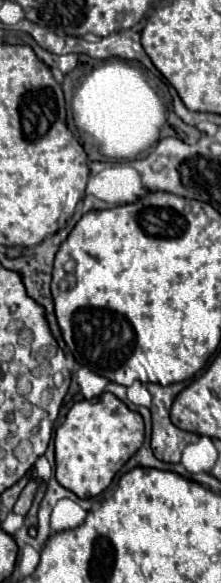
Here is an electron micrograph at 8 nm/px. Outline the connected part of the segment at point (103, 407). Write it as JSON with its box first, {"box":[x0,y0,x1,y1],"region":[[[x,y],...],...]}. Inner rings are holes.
{"box":[55,393,143,499],"region":[[[101,393],[95,399],[77,401],[63,425],[55,431],[55,467],[57,481],[71,489],[79,499],[89,499],[107,489],[115,473],[143,445],[143,417],[131,411],[113,393]]]}

